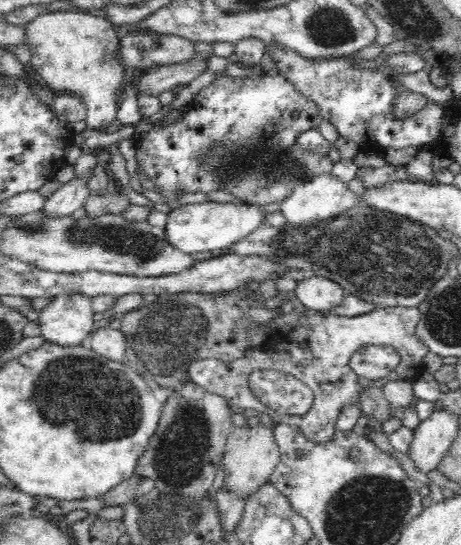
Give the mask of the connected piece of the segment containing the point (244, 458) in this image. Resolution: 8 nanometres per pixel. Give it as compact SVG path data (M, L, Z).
M260 422L257 426L235 427L227 440L222 462L225 472L223 484L226 489L238 494L243 500L254 494L264 483L269 482L270 473L274 472L281 459L280 449L274 438L275 425L276 423L266 426Z

